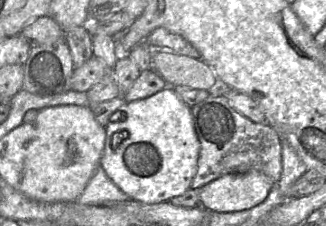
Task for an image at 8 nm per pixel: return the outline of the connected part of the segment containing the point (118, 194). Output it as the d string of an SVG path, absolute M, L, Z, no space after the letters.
M98 167L83 193L76 201L83 205L107 206L107 204L124 202L129 199L129 196L107 176L104 169Z

